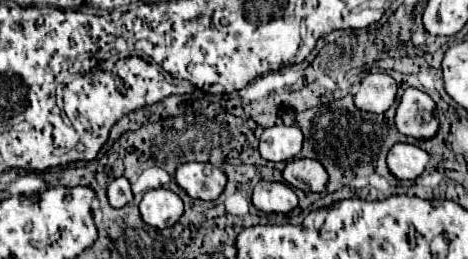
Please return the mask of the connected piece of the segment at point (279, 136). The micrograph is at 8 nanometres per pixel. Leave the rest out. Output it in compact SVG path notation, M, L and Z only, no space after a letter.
M272 126L266 128L260 138L260 154L270 162L286 162L300 154L302 132L296 126Z

